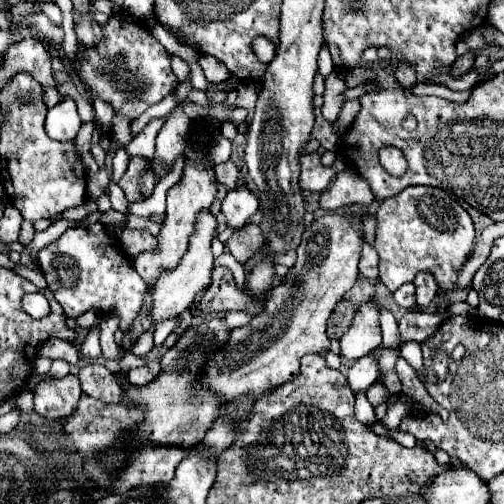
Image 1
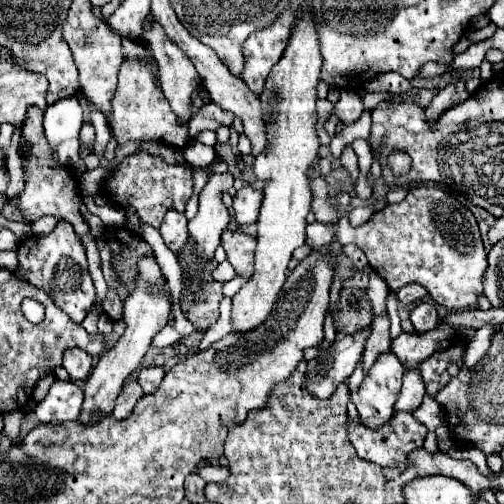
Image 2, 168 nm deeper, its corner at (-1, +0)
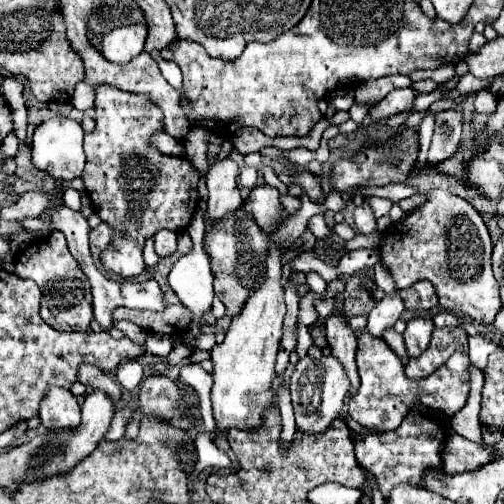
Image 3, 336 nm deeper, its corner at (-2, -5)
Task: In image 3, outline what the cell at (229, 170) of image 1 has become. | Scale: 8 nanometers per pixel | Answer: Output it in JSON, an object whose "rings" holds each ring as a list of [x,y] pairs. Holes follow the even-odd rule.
{"rings":[[[221,160],[207,170],[207,190],[209,190],[209,208],[207,214],[211,220],[223,218],[227,212],[237,210],[243,204],[243,198],[237,190],[239,166],[233,160]]]}

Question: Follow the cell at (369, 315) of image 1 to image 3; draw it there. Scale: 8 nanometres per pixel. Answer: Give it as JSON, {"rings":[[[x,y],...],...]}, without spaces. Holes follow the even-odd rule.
{"rings":[[[303,356],[295,364],[295,372],[291,376],[291,398],[293,398],[297,428],[307,436],[325,432],[331,426],[331,422],[341,416],[347,390],[349,390],[349,380],[337,358],[321,356],[319,360],[311,360],[309,356]],[[311,380],[317,380],[317,382],[311,382]]]}

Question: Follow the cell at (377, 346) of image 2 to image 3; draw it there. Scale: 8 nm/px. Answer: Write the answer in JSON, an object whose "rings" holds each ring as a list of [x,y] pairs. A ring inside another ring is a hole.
{"rings":[[[399,290],[385,294],[383,300],[367,316],[367,330],[373,336],[381,336],[387,328],[391,328],[399,320],[403,310],[405,310],[405,304],[403,304],[403,298],[399,296]]]}

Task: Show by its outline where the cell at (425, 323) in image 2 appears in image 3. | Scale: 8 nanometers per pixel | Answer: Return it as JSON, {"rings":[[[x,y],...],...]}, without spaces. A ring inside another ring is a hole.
{"rings":[[[413,318],[407,322],[407,328],[403,332],[405,346],[409,358],[419,356],[423,350],[427,350],[431,342],[431,332],[433,332],[433,320],[431,318]]]}

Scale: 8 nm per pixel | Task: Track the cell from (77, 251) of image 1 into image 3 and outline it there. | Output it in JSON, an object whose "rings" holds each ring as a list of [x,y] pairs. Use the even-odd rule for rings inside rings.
{"rings":[[[53,232],[45,240],[33,242],[25,252],[15,258],[15,274],[19,278],[31,278],[41,290],[41,318],[59,332],[85,332],[93,320],[91,286],[85,274],[79,270],[75,258],[67,250],[67,242],[61,232]]]}

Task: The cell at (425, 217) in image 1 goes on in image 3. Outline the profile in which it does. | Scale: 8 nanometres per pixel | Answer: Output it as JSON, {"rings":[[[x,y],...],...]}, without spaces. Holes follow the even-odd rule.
{"rings":[[[431,190],[425,196],[427,196],[427,202],[419,210],[407,214],[403,222],[389,226],[379,246],[381,262],[391,270],[399,290],[409,288],[411,284],[419,280],[429,280],[435,284],[441,308],[457,316],[469,316],[481,324],[493,324],[495,314],[503,308],[503,304],[499,298],[499,284],[495,282],[495,276],[491,270],[493,244],[491,244],[491,236],[481,214],[467,200],[445,190]]]}

